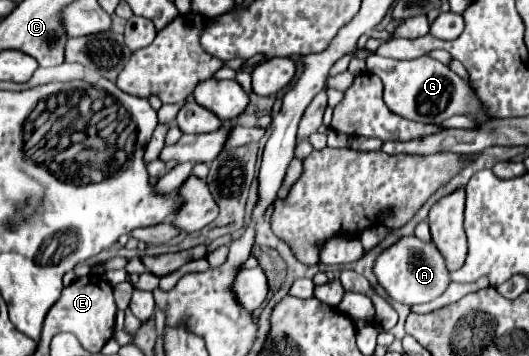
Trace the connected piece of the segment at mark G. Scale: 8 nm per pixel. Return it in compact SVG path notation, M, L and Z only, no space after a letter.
M381 55L367 57L367 69L381 77L385 83L385 103L387 107L405 117L419 123L435 123L439 125L451 115L461 115L469 109L477 117L477 121L489 121L485 113L479 109L479 103L473 99L473 93L457 73L453 73L447 65L423 55L419 59L411 61L397 61L397 59L385 59Z

